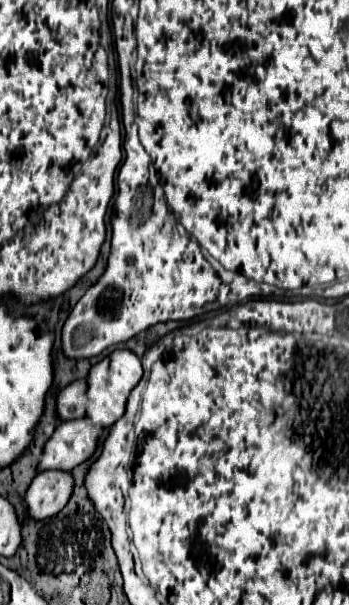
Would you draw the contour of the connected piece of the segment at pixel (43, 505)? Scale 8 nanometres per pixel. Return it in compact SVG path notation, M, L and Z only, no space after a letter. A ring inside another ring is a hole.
M60 470L40 472L26 492L26 506L30 516L42 520L58 514L68 504L72 492L74 478L70 472Z

